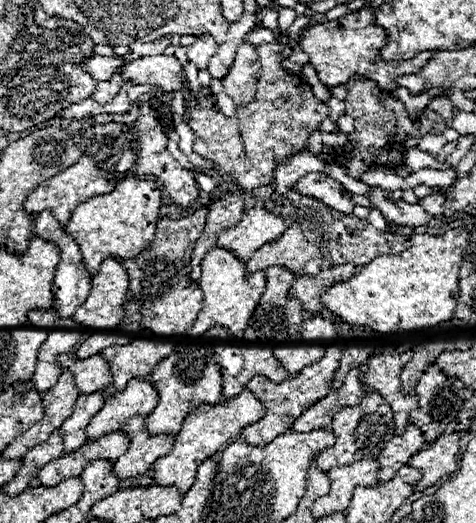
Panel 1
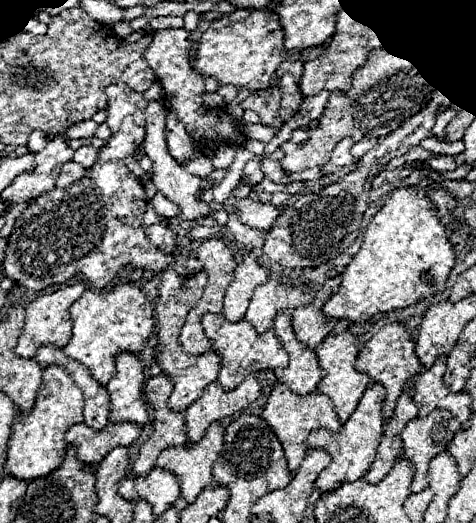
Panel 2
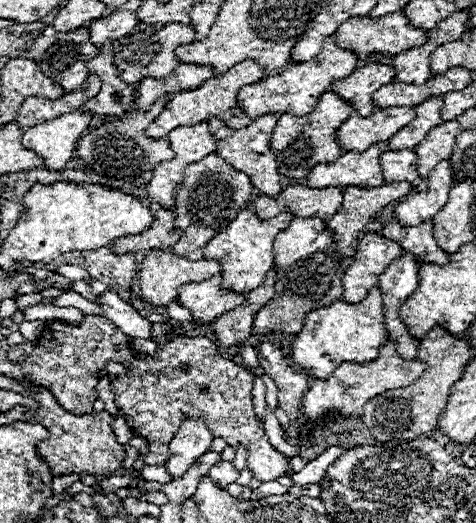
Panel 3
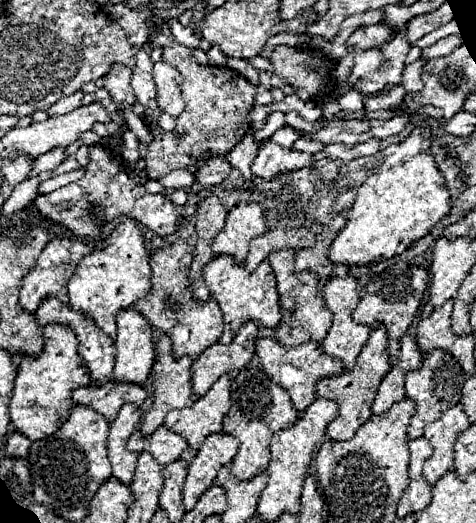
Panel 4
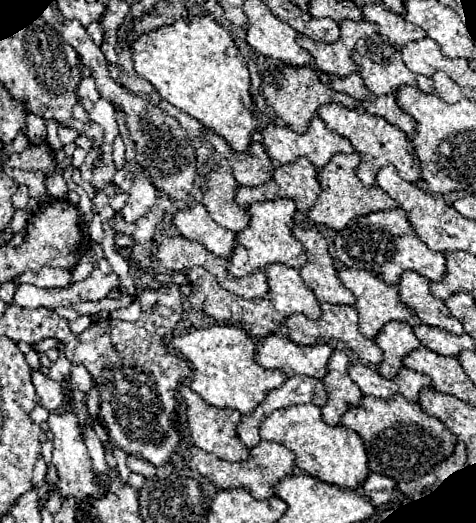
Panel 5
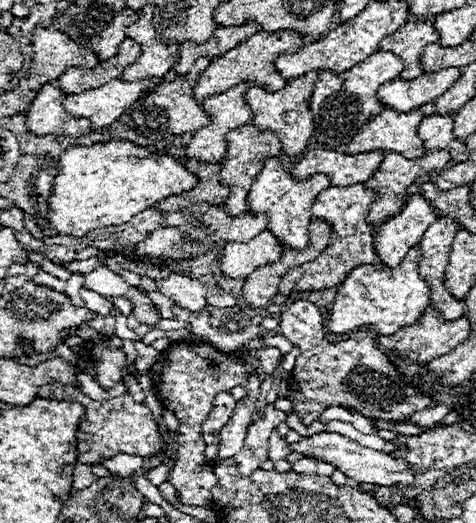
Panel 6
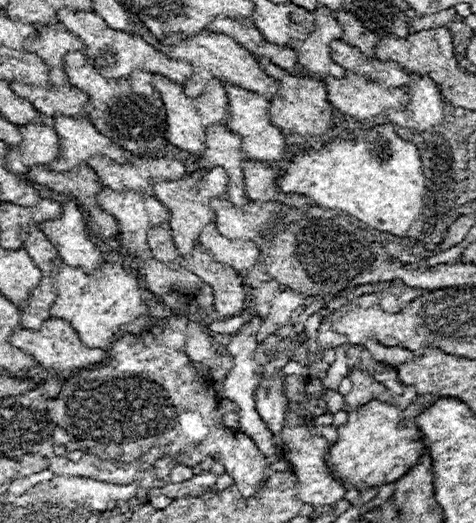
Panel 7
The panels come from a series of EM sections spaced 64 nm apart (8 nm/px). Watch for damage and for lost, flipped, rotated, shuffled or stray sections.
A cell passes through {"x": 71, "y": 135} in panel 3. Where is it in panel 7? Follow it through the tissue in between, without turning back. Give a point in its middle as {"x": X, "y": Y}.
{"x": 361, "y": 99}

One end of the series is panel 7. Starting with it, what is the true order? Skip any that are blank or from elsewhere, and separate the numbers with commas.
7, 2, 5, 6, 4, 1, 3

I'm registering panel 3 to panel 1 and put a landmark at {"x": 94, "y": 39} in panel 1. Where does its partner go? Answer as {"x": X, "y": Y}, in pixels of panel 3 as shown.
{"x": 327, "y": 510}

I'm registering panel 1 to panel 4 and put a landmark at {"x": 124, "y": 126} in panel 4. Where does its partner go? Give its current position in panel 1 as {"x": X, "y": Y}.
{"x": 187, "y": 93}

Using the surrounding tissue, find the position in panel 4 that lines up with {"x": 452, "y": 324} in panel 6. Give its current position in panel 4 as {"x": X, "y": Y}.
{"x": 37, "y": 307}

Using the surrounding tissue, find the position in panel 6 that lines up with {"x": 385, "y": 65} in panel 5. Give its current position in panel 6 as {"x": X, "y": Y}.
{"x": 192, "y": 11}

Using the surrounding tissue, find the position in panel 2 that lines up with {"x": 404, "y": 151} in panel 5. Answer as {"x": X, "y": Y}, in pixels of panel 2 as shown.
{"x": 348, "y": 466}

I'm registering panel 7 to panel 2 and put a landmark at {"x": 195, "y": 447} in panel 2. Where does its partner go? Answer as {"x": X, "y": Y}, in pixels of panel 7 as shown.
{"x": 97, "y": 158}

